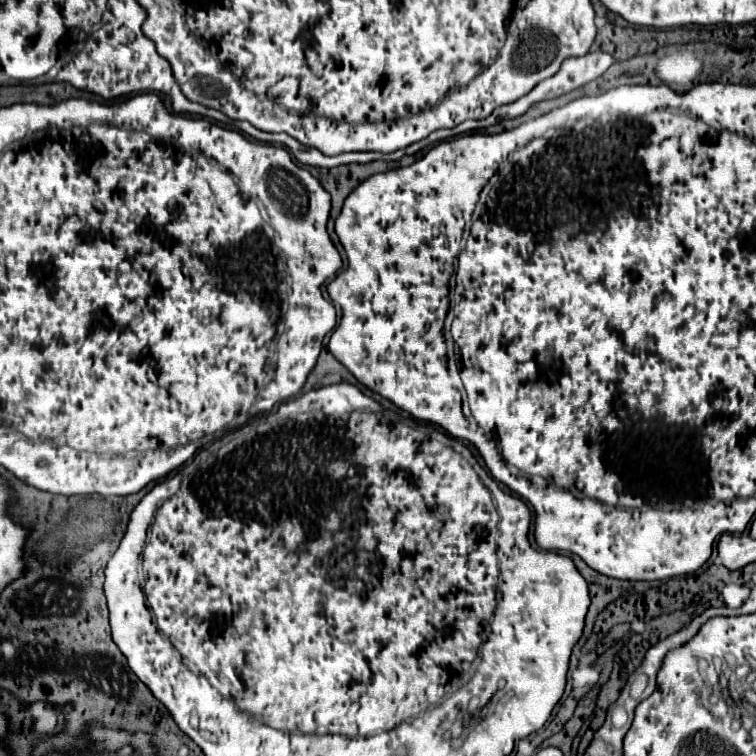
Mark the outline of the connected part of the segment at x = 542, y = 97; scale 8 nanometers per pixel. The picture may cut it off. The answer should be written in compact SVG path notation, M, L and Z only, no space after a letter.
M596 51L596 53L586 53L584 57L570 57L570 59L566 59L564 63L562 63L562 67L560 67L560 71L552 77L552 79L546 79L544 83L538 83L530 93L526 93L524 97L520 97L518 101L514 101L514 103L510 103L510 105L504 105L504 107L498 107L498 109L494 109L492 111L492 115L490 117L486 117L484 121L464 121L464 123L460 123L458 127L454 127L454 129L444 129L444 131L436 131L436 133L432 133L430 137L428 137L428 145L430 143L438 143L438 141L444 141L444 139L450 139L450 137L456 137L456 135L460 135L460 133L466 133L466 131L476 131L476 129L486 129L486 127L490 127L490 125L496 125L496 123L500 123L500 121L504 121L504 119L510 119L510 117L518 117L518 115L524 115L534 103L540 103L540 101L546 101L546 99L556 99L556 97L560 97L560 95L564 95L564 93L568 93L568 91L574 91L574 89L578 89L578 87L582 87L582 85L586 85L586 83L590 83L590 81L594 81L594 79L598 79L600 75L604 75L606 73L606 69L610 67L614 63L614 57L612 55L608 55L608 53L604 53L604 51Z

